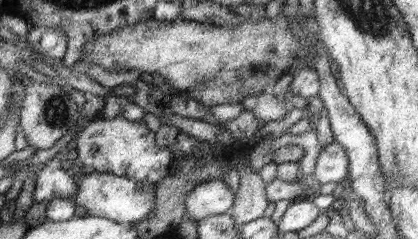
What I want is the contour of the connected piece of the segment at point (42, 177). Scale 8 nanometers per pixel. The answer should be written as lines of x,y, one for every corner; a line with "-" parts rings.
49,163
42,165
35,178
33,204
45,205
54,197
70,198
76,192
77,186
69,171
55,168

